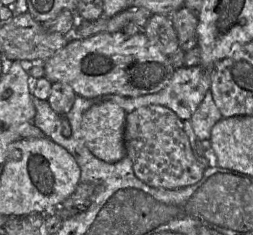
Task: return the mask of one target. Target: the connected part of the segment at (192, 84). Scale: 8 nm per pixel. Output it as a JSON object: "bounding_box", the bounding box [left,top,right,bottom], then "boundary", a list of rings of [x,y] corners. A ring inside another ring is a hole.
{"bounding_box":[102,66,211,121],"boundary":[[[182,66],[177,68],[168,83],[158,92],[138,97],[123,97],[116,94],[102,95],[103,101],[111,101],[121,107],[126,113],[130,113],[147,105],[160,105],[172,110],[182,121],[189,120],[205,94],[211,87],[210,68],[203,66]]]}

